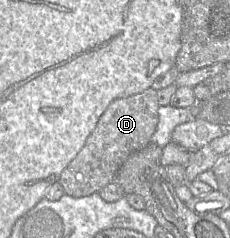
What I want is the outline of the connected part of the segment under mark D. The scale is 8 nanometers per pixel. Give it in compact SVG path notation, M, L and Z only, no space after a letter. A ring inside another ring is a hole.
M153 88L112 101L84 147L61 173L58 182L65 193L75 198L86 197L114 182L128 157L152 142L159 122L159 107L157 91Z

